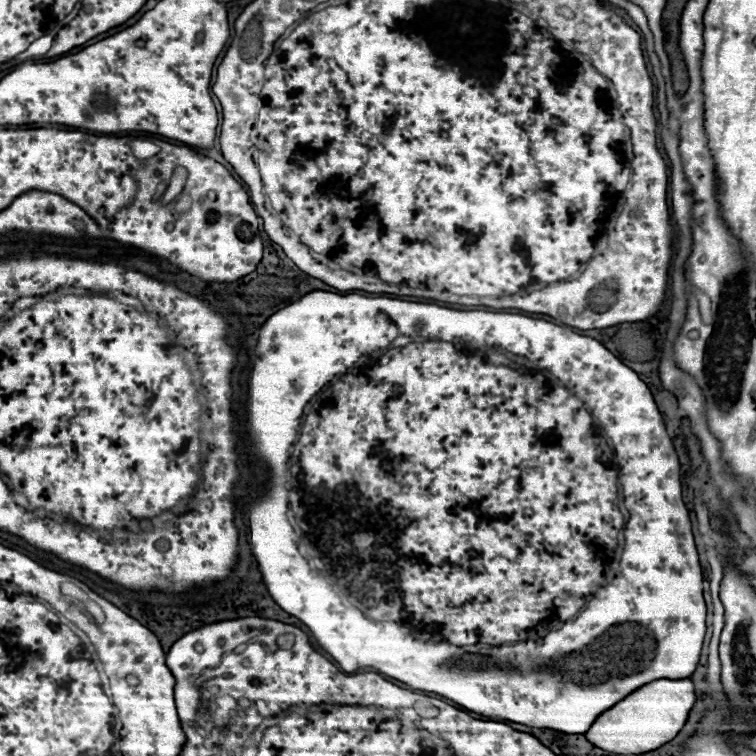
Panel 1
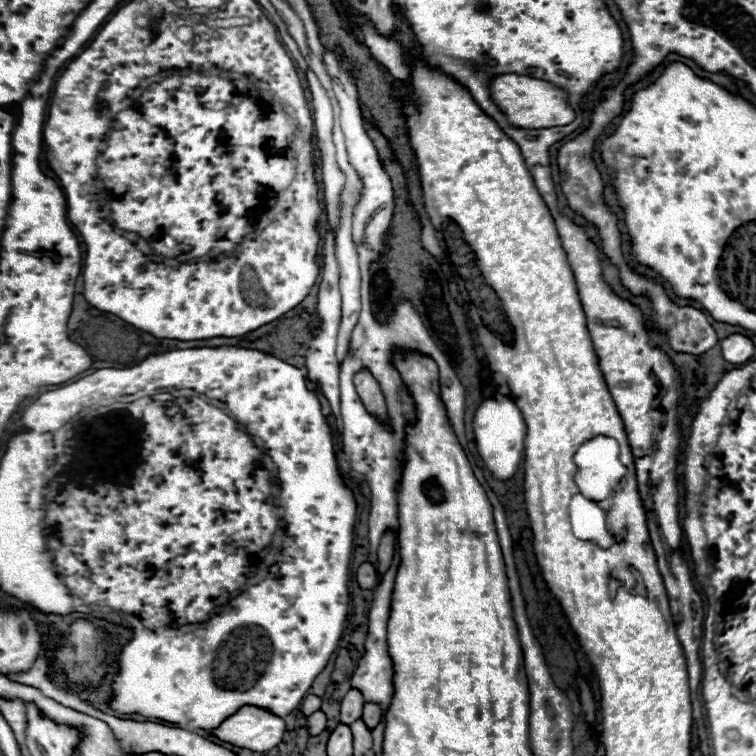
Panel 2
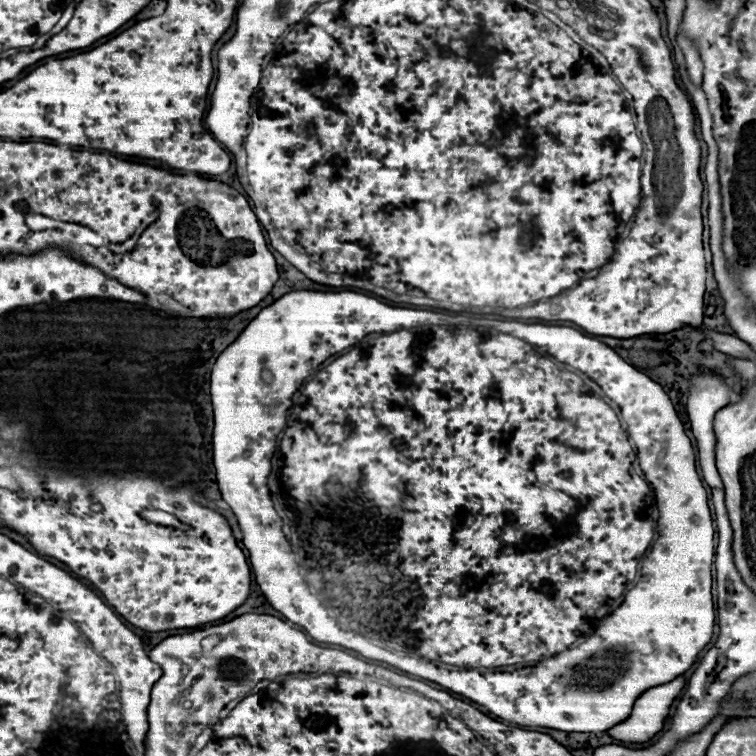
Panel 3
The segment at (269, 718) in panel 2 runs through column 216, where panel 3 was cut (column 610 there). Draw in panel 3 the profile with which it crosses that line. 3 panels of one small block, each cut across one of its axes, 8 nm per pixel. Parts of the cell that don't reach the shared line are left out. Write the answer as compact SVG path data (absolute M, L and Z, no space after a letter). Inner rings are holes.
M678 676L668 684L642 692L632 706L632 714L626 720L618 722L616 726L608 728L606 734L622 744L648 742L652 736L656 736L662 730L670 706L674 698L680 694L680 690L684 688L684 684L686 684L684 676Z

